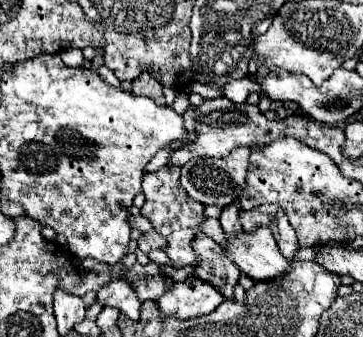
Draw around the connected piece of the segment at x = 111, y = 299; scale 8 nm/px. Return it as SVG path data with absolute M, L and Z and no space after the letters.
M125 278L121 280L111 280L107 286L103 286L99 292L97 292L97 300L103 304L103 306L111 306L111 308L117 308L121 314L125 314L127 318L131 320L137 320L139 318L139 308L141 308L141 302L137 298L137 292L133 288L133 284Z

